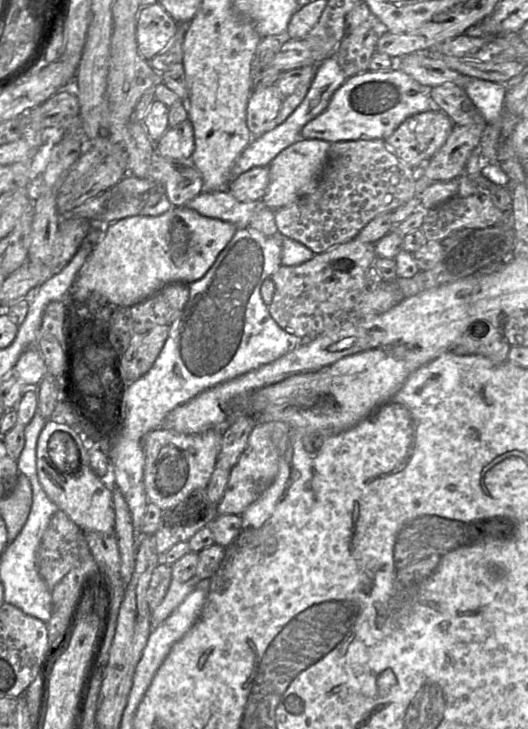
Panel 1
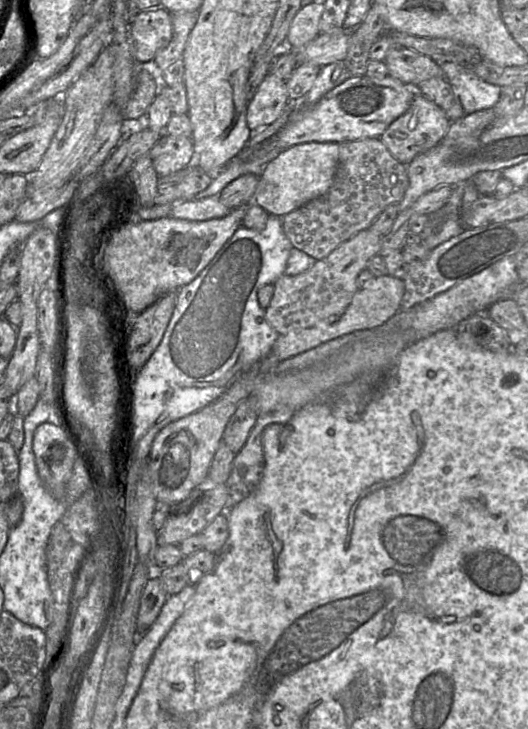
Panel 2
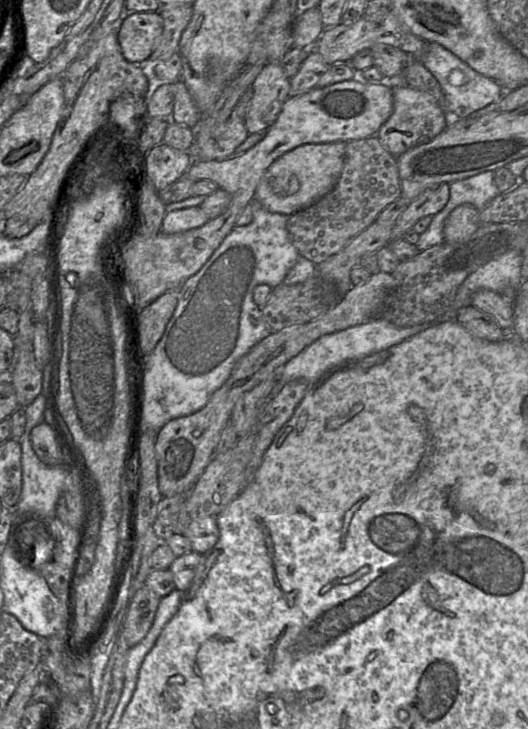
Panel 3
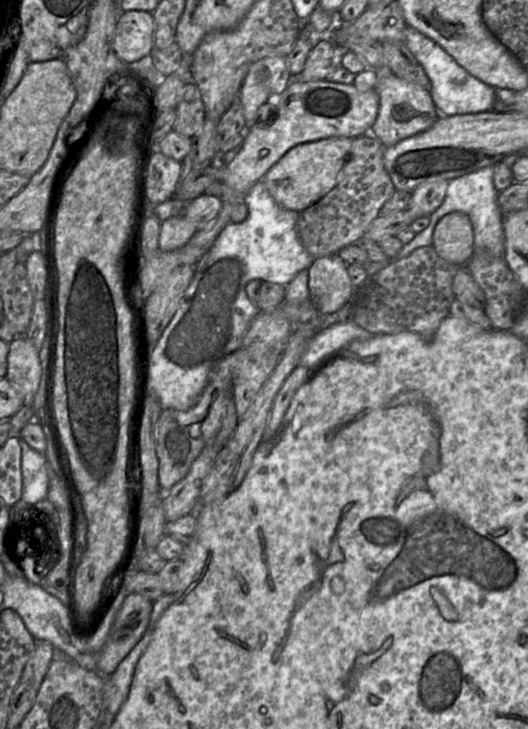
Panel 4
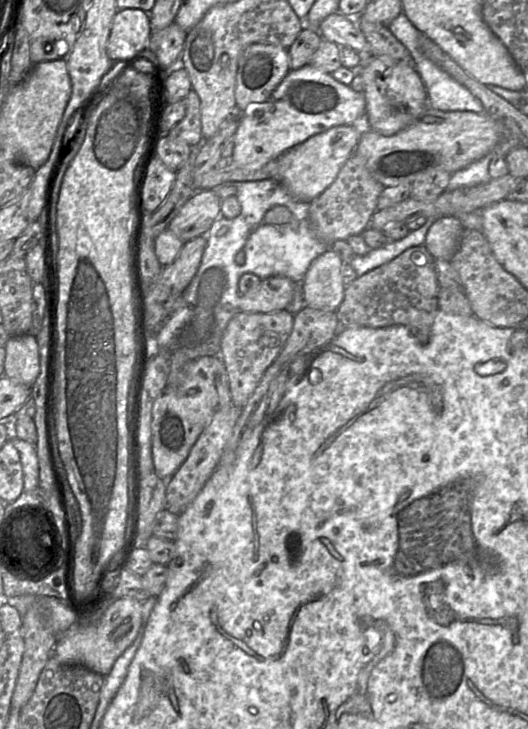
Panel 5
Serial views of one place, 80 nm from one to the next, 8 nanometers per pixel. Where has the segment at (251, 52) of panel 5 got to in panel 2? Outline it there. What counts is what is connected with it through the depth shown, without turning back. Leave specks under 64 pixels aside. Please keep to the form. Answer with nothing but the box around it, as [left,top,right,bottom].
[246,73,288,131]

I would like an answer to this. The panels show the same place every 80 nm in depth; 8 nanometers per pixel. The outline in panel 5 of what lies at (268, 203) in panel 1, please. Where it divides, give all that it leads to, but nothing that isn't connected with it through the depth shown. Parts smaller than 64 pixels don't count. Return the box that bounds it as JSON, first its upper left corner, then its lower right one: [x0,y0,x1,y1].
[274,124,361,202]

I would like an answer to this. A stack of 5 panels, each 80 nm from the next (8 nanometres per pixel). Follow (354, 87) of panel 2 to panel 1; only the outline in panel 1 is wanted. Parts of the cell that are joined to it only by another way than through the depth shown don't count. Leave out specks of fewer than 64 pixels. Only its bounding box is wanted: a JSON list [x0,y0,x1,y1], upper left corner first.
[301,67,436,143]

